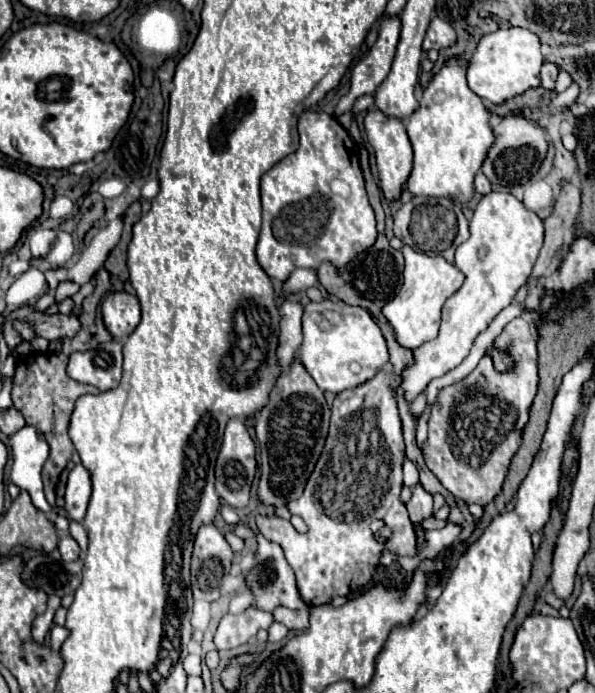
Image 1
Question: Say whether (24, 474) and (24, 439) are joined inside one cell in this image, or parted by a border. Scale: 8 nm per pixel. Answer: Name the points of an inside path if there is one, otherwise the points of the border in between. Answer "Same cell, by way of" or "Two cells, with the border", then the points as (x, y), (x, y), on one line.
Same cell, by way of (22, 472)

